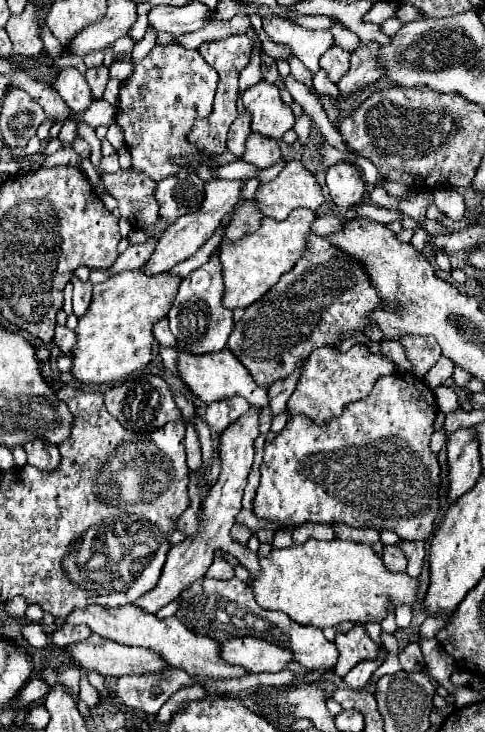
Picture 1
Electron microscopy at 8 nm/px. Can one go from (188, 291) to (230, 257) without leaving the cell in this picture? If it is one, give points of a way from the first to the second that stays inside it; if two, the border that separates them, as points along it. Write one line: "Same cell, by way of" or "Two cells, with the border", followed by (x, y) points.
Two cells, with the border (217, 252), (219, 256), (219, 261), (221, 262), (224, 283), (222, 304), (223, 307), (232, 310)

